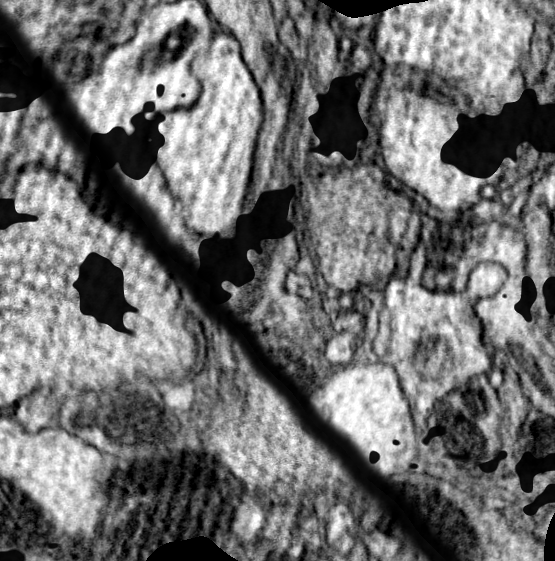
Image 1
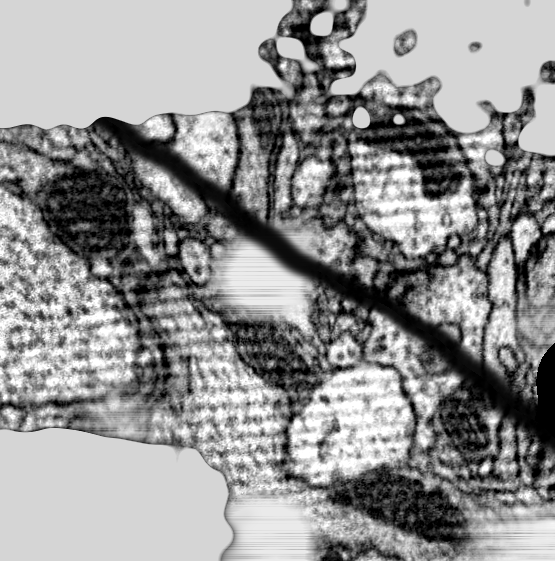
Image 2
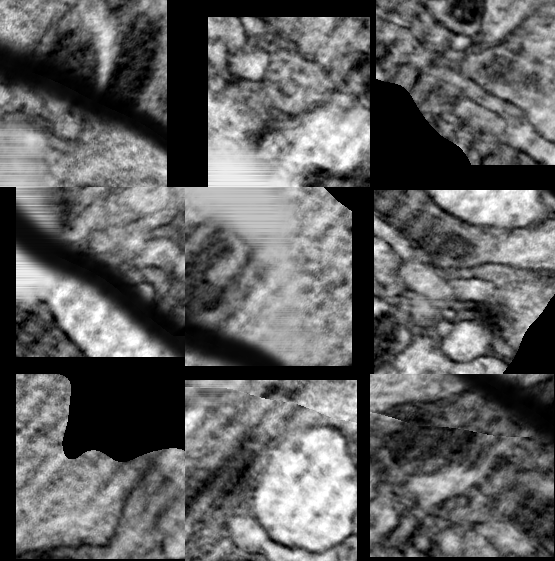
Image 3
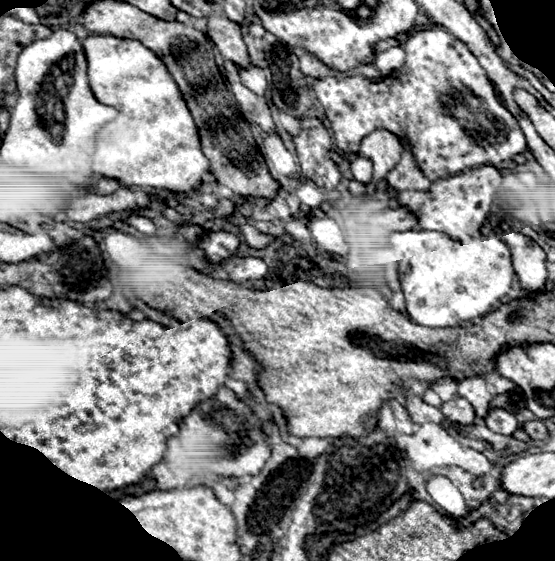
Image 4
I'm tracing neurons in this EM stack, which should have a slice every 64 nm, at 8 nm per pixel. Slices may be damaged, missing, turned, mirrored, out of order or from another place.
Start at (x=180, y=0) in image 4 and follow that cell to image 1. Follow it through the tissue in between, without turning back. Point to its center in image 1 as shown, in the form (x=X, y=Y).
(x=304, y=18)

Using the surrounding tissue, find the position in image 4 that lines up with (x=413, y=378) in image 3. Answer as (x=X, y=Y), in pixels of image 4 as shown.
(x=308, y=308)

